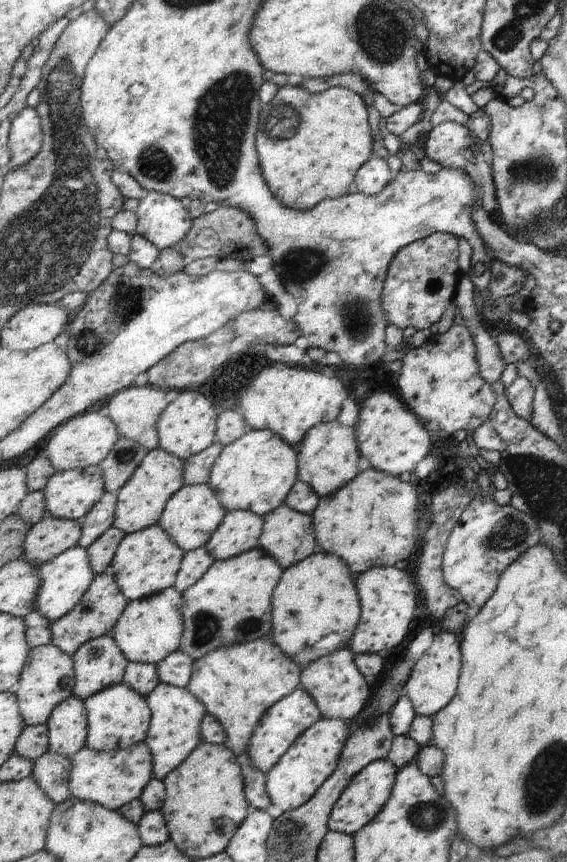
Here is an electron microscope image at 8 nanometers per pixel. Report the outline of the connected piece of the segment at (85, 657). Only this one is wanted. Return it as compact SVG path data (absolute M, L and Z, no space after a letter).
M111 634L86 642L72 657L76 668L74 695L83 700L123 683L130 663Z

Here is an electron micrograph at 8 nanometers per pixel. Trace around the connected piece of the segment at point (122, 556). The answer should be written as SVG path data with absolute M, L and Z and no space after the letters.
M159 524L126 534L117 549L110 571L129 601L141 600L174 586L185 553L186 551Z

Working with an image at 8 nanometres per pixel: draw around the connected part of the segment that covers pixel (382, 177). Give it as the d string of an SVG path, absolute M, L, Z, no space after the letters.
M374 156L360 168L353 189L365 196L373 196L385 190L395 180L396 175L397 173L389 168L387 160Z

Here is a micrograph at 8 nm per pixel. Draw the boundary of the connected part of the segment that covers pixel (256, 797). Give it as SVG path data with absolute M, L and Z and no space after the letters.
M270 637L248 643L217 648L194 660L188 689L205 704L208 712L224 725L228 736L227 748L232 749L245 778L245 792L252 809L265 811L272 804L268 793L267 776L257 770L249 758L249 740L261 718L276 702L301 687L302 667L287 656Z

